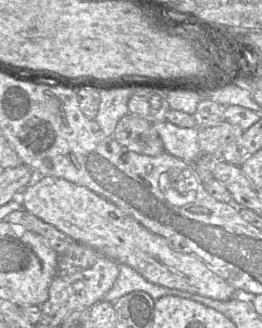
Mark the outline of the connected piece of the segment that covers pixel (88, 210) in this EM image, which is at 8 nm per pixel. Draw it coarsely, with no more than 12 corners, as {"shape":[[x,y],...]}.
{"shape":[[42,176],[22,207],[153,284],[237,294],[82,185]]}

